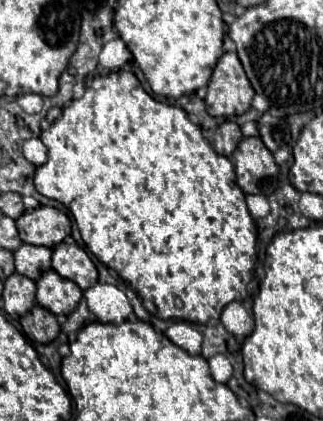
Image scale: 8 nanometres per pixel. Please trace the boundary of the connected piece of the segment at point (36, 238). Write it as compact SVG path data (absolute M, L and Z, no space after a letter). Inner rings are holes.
M37 206L17 220L17 230L23 242L53 248L71 234L71 220L53 206Z

